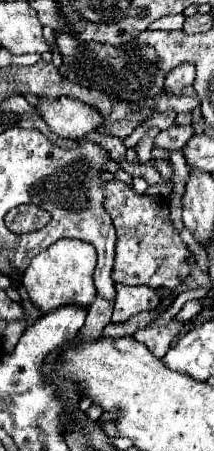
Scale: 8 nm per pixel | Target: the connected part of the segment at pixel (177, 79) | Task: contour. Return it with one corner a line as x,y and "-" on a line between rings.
182,63
166,75
164,87
170,89
170,91
176,91
176,89
182,89
184,85
192,85
192,81
194,81
194,65
192,63

